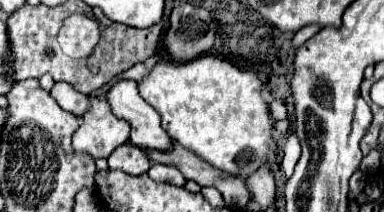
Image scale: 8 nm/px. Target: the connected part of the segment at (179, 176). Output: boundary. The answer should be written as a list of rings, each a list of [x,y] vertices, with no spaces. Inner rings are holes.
[[[153,165],[147,173],[153,181],[163,181],[163,183],[171,183],[171,185],[179,185],[183,187],[185,185],[185,177],[179,169],[175,167],[169,167],[169,165]]]

